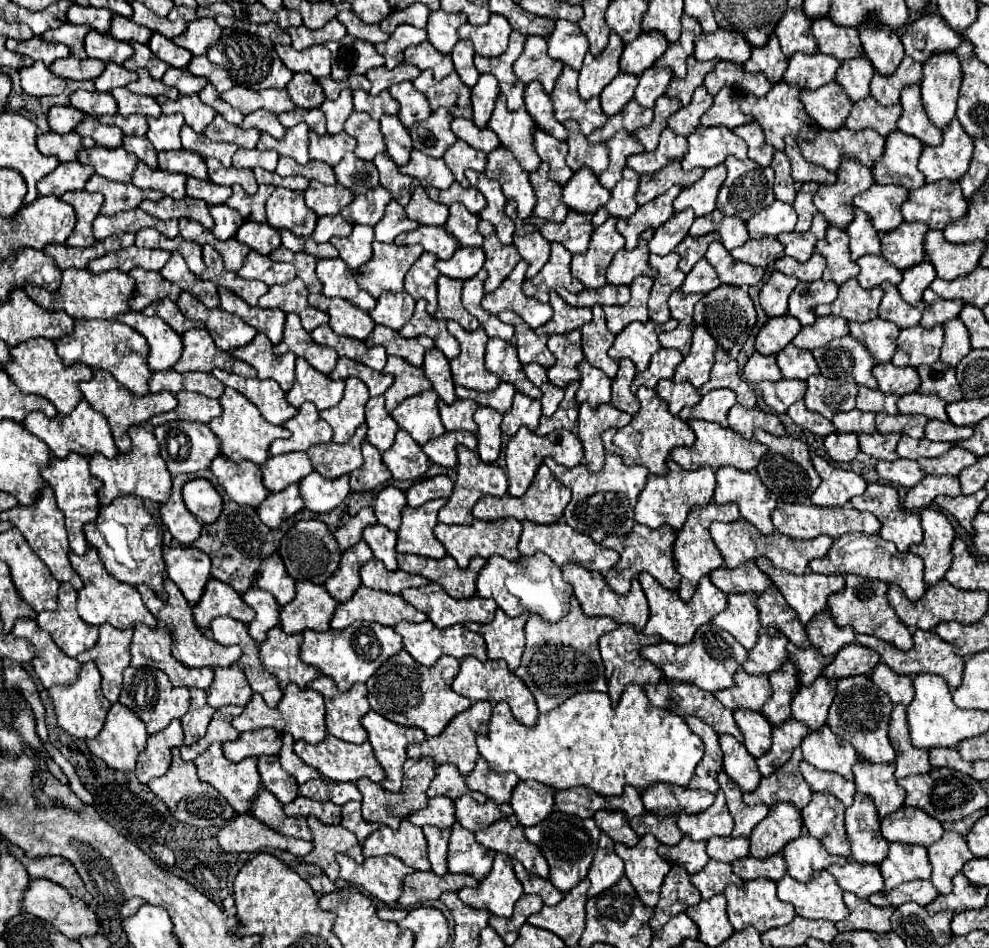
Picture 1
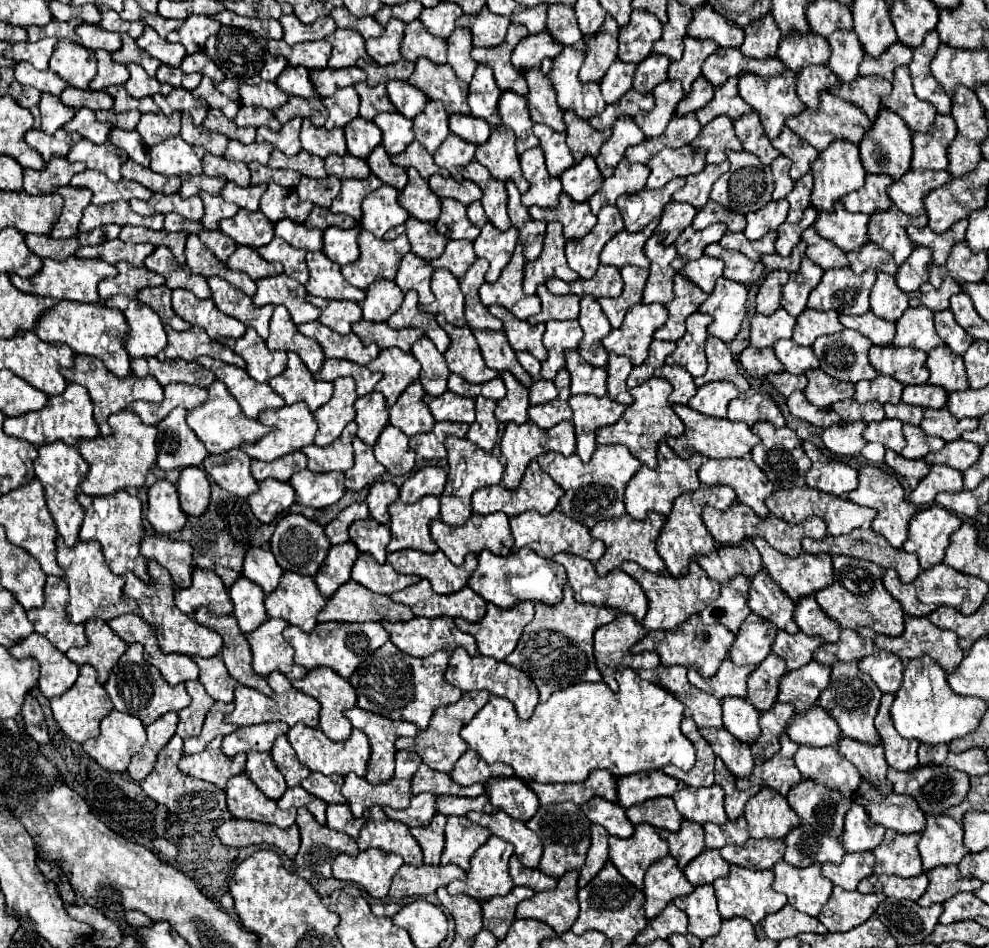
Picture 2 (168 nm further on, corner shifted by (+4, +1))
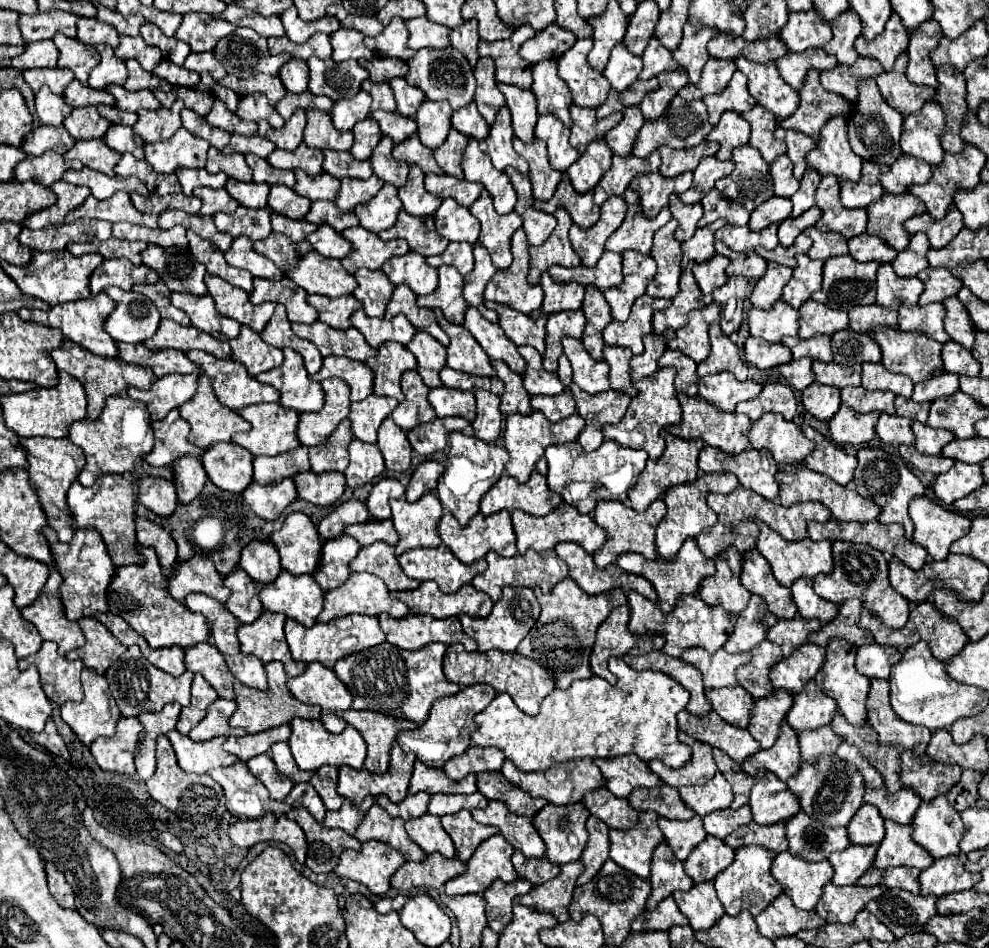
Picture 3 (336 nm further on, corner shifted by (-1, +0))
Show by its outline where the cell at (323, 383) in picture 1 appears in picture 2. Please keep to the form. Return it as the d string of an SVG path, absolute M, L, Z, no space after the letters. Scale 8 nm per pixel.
M290 352L288 358L290 358L288 368L280 376L272 378L268 384L284 398L286 404L306 402L312 412L316 408L324 406L334 394L334 384L318 382L312 376L312 372L306 370L306 366L298 358L298 354Z

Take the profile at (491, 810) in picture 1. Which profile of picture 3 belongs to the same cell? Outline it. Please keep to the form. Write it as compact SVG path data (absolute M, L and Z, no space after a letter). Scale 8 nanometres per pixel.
M471 793L471 795L433 795L429 801L429 813L431 815L449 815L449 813L457 813L461 809L475 809L475 807L487 807L487 799L481 793Z

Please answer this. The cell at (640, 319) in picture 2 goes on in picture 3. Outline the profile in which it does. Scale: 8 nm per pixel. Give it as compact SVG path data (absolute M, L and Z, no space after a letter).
M641 295L639 299L635 299L627 321L611 321L609 327L603 329L605 343L629 347L633 355L639 355L643 351L643 337L653 331L653 313L667 309L669 303L671 299L653 299L649 295Z

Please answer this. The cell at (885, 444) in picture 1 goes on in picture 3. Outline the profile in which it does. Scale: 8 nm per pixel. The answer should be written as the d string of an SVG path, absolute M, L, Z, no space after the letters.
M881 413L877 423L877 435L881 437L883 443L895 445L895 447L915 443L915 435L911 431L911 419L899 417L899 415Z

